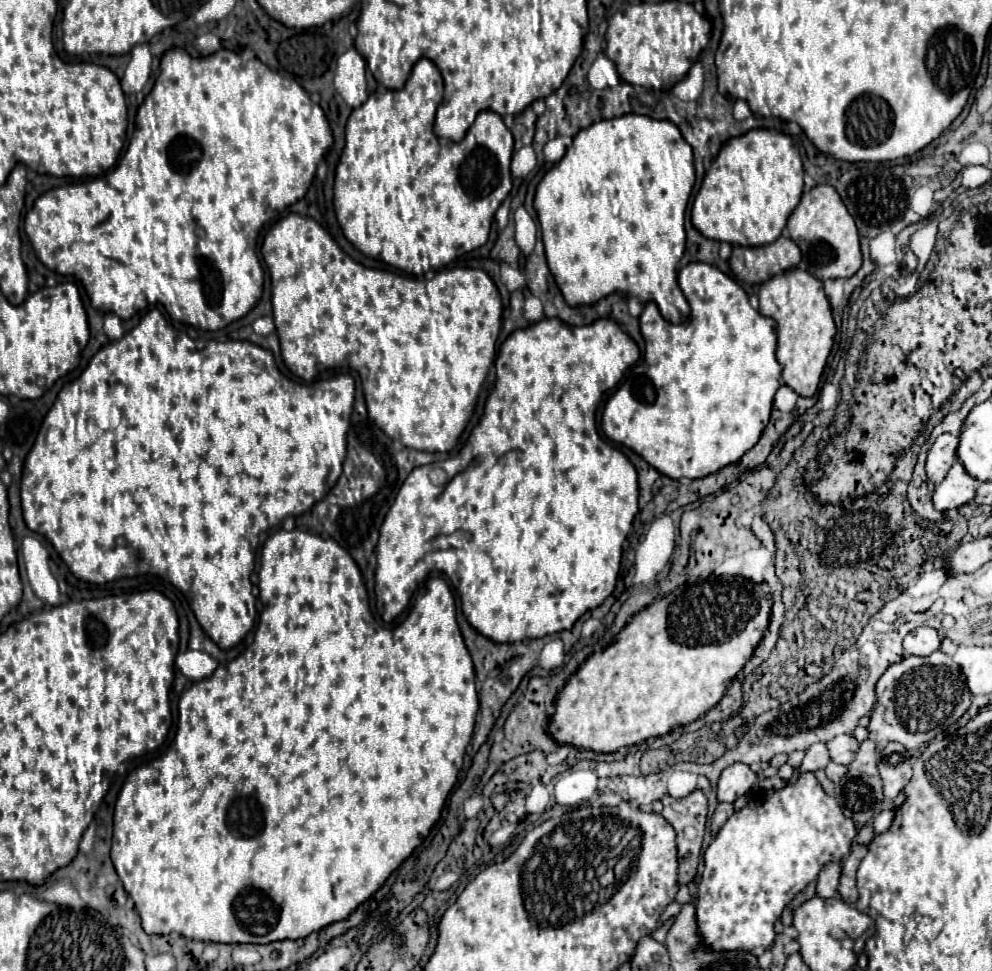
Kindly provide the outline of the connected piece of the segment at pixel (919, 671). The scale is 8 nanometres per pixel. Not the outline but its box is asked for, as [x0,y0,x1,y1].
[869,651,969,751]

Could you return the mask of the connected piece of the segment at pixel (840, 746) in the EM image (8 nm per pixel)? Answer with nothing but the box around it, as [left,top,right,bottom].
[827,735,859,765]

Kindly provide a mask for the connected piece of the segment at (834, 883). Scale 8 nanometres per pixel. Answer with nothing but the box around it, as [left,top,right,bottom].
[817,863,841,899]

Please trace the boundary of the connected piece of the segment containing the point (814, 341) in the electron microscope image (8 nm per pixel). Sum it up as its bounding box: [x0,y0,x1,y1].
[759,269,837,397]

